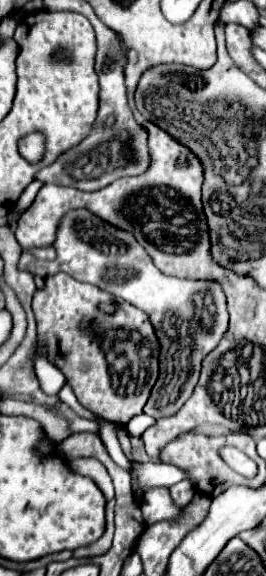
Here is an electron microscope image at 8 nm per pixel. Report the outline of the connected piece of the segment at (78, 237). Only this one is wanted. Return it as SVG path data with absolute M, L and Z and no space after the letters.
M73 210L63 218L53 246L57 250L53 262L35 260L27 254L23 270L37 276L67 272L75 280L99 286L143 310L151 318L161 342L161 374L147 400L145 414L163 418L179 412L199 380L201 360L219 344L229 328L229 312L221 286L209 280L181 280L161 274L133 234L107 224L87 210Z

